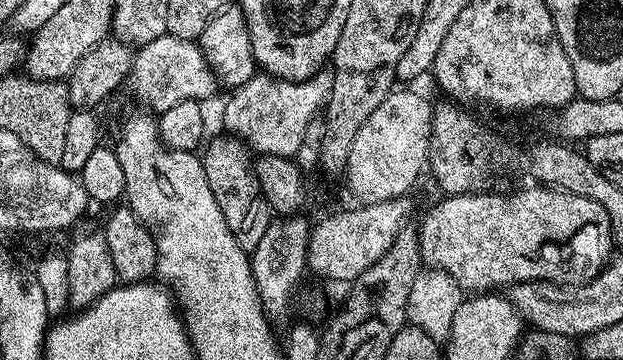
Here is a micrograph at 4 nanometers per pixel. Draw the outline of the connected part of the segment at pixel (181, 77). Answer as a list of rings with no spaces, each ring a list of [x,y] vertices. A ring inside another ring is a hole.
[[[166,34],[143,44],[135,52],[130,72],[130,87],[131,83],[133,93],[145,103],[141,104],[159,113],[178,105],[178,101],[205,101],[204,99],[210,98],[216,87],[218,88],[218,76],[206,61],[204,52],[193,40]]]

